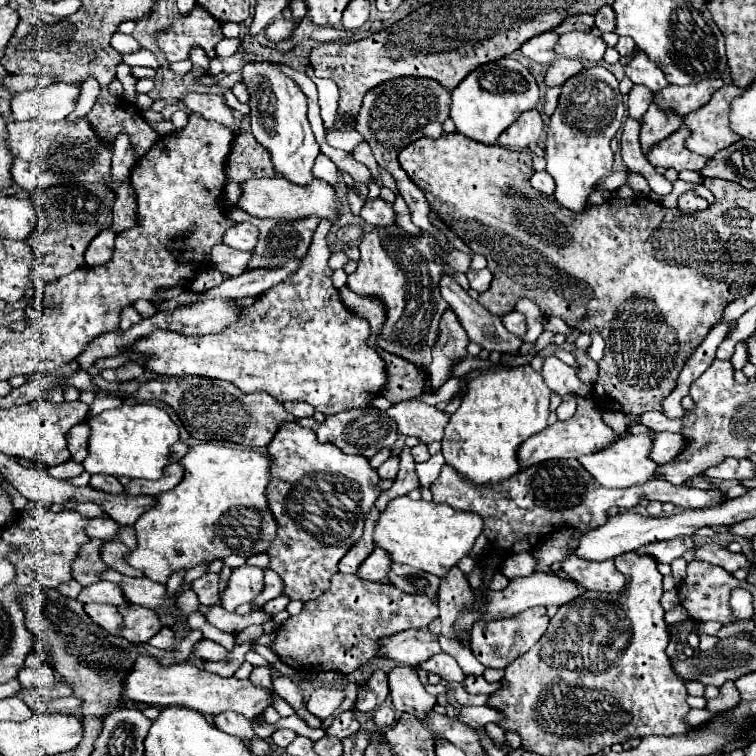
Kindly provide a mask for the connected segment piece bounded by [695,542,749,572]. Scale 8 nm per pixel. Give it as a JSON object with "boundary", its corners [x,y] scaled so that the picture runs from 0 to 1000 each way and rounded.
{"boundary":[[[946,717],[943,720],[927,720],[927,722],[922,722],[919,725],[919,741],[954,749],[962,757],[972,757],[972,754],[985,751],[991,746],[988,738],[985,738],[985,733],[970,733],[959,722],[946,720]]]}

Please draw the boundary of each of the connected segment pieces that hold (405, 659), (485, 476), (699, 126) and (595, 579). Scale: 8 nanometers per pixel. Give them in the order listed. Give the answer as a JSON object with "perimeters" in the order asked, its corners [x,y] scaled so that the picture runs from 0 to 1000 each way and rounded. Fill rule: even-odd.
{"perimeters":[[[[546,831],[538,836],[528,836],[522,841],[512,841],[501,854],[504,870],[515,870],[528,881],[554,881],[567,868],[583,862],[578,841],[565,831]]],[[[702,484],[644,489],[636,497],[620,503],[610,537],[589,563],[589,579],[583,585],[589,611],[599,616],[604,624],[615,627],[628,640],[660,640],[663,635],[676,632],[679,627],[687,624],[684,593],[689,590],[689,585],[724,566],[726,524],[729,524],[729,516],[718,505],[716,495],[708,492]]],[[[959,111],[946,122],[946,127],[925,143],[925,148],[914,148],[909,159],[903,159],[903,167],[911,169],[914,180],[906,185],[906,193],[927,206],[943,206],[948,198],[962,196],[980,185],[972,175],[964,172],[964,138],[972,127],[980,124],[980,116],[972,111]]],[[[753,735],[742,743],[742,749],[742,754],[758,762],[758,767],[771,772],[771,778],[776,780],[821,783],[827,775],[827,762],[813,751],[811,741],[779,743],[766,735]]]]}

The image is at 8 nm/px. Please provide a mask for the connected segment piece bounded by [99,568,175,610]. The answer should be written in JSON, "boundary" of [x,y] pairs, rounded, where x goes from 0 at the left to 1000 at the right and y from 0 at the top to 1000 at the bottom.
{"boundary":[[[147,751],[136,754],[136,759],[131,759],[131,765],[157,772],[165,794],[173,799],[184,799],[184,802],[192,802],[200,807],[202,804],[229,804],[229,799],[231,799],[231,794],[221,791],[218,775],[200,770],[194,765],[171,765]]]}

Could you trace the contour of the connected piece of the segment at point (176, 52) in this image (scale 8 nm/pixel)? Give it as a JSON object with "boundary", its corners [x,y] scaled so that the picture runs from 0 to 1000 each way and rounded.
{"boundary":[[[258,8],[247,21],[237,19],[216,48],[208,48],[208,61],[221,82],[247,79],[250,66],[258,61],[269,63],[276,77],[284,77],[284,58],[295,50],[292,32],[269,8]]]}

